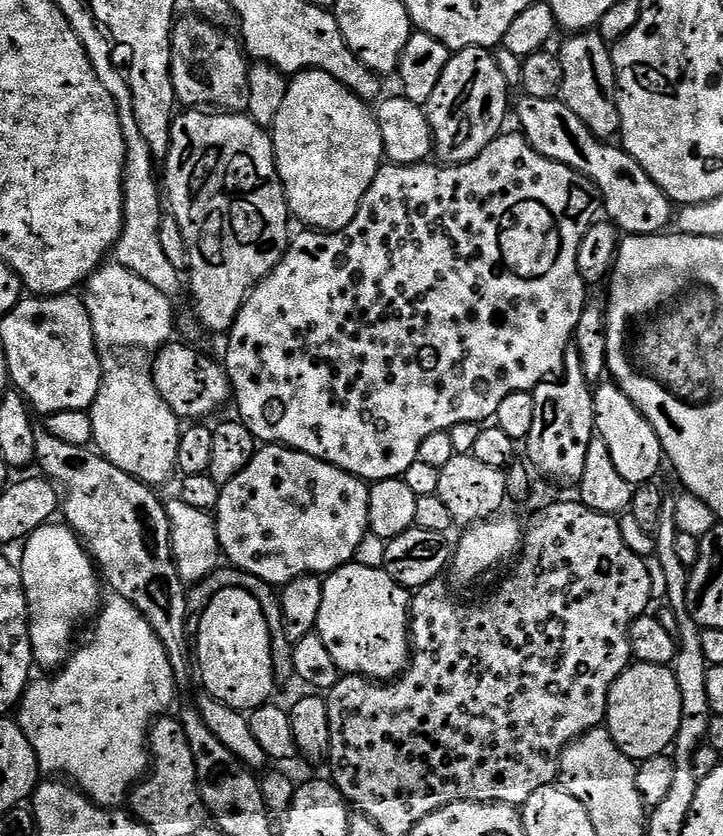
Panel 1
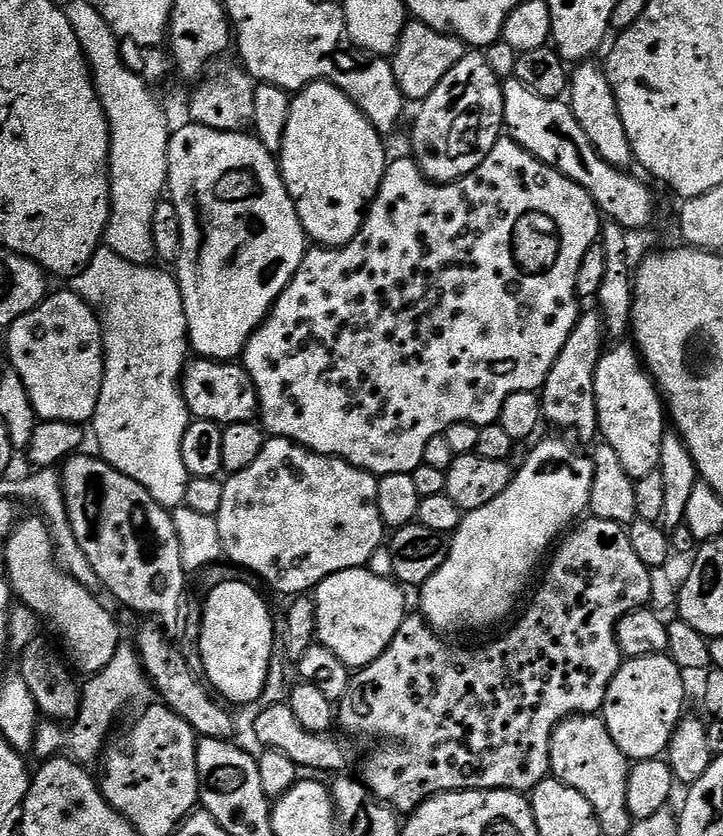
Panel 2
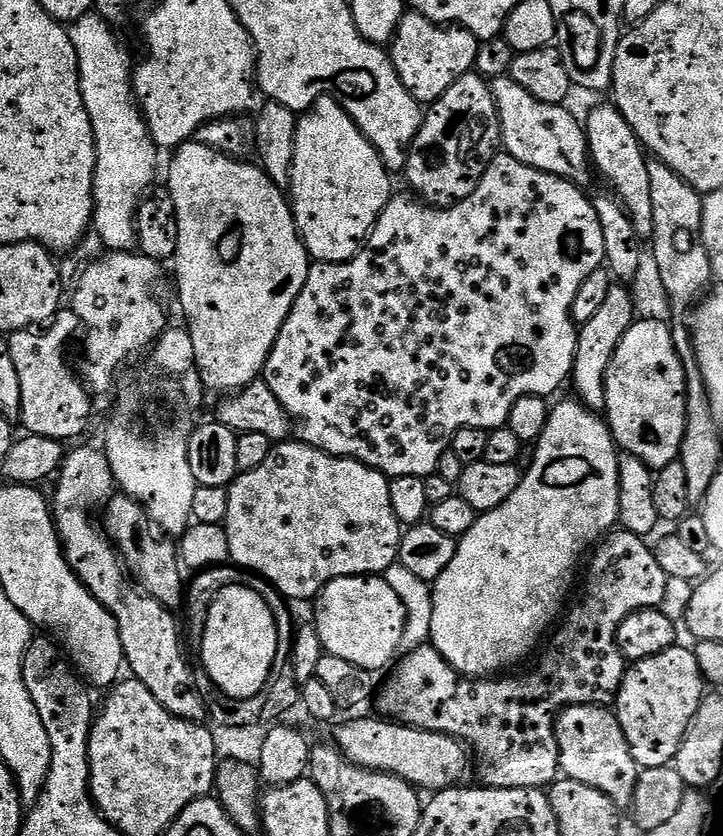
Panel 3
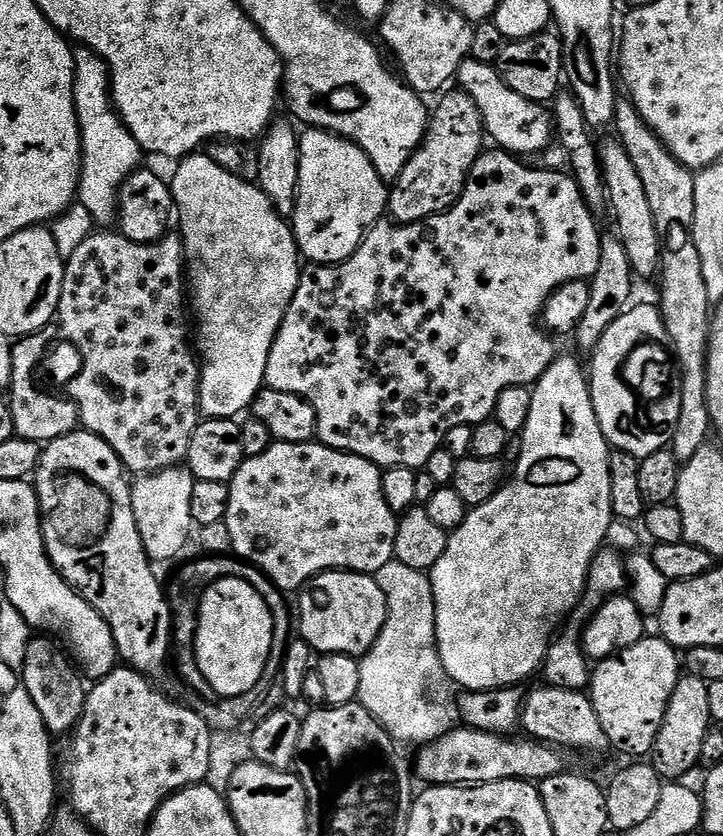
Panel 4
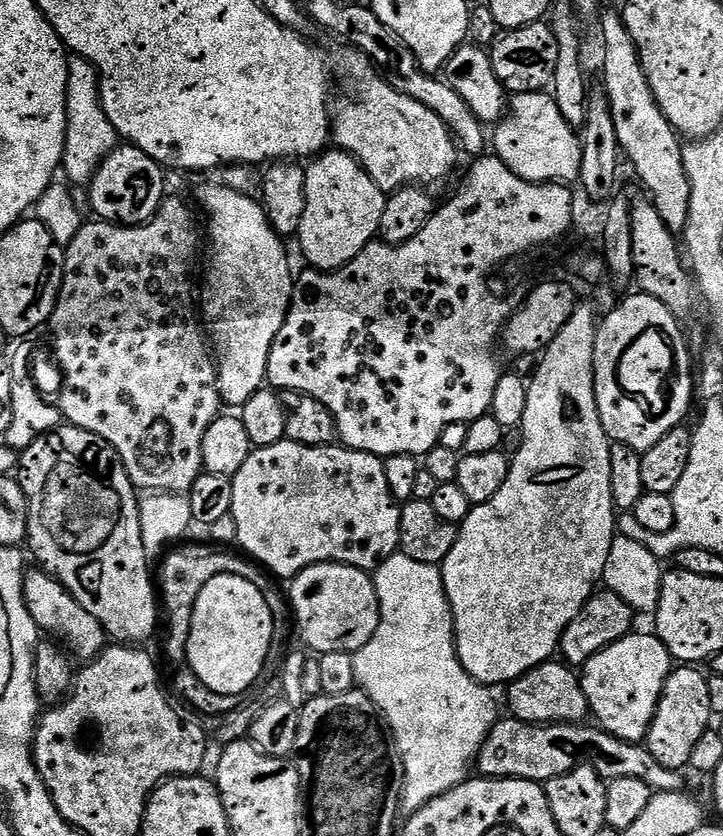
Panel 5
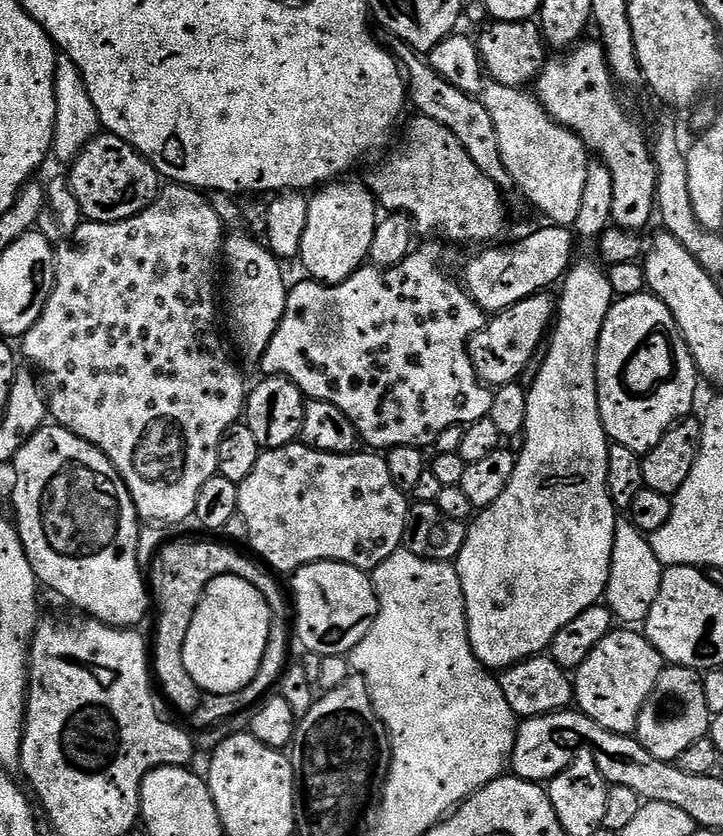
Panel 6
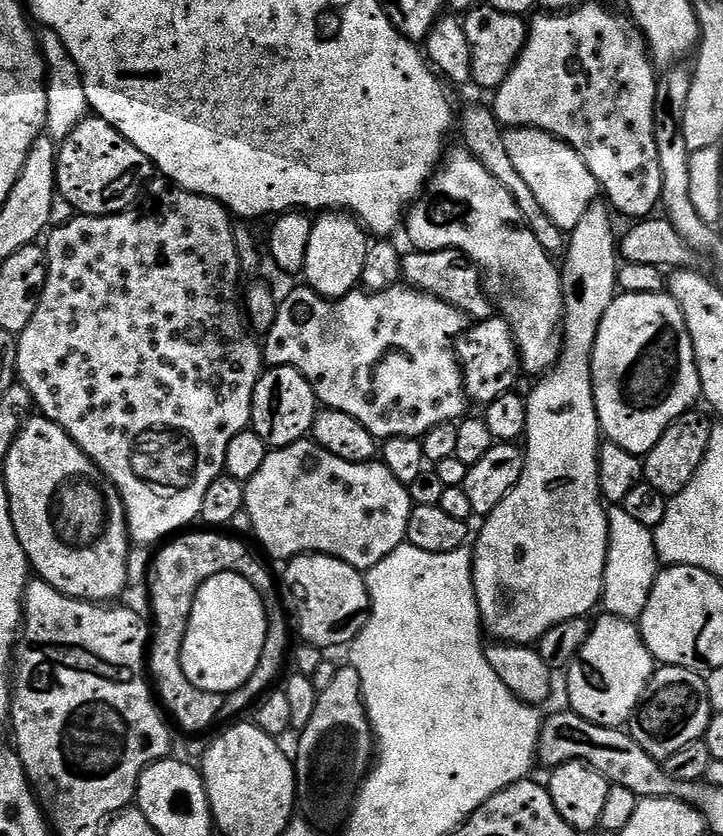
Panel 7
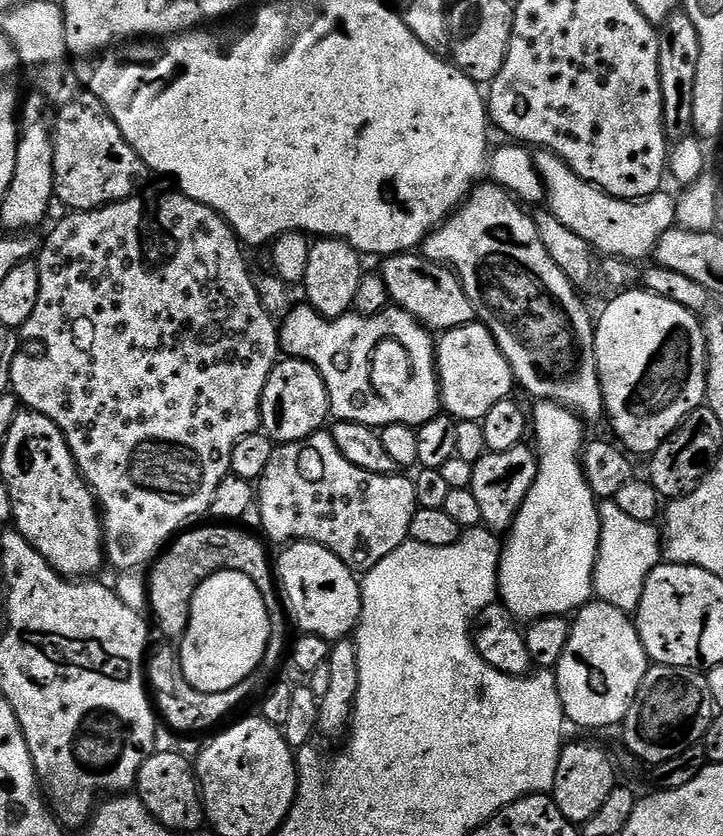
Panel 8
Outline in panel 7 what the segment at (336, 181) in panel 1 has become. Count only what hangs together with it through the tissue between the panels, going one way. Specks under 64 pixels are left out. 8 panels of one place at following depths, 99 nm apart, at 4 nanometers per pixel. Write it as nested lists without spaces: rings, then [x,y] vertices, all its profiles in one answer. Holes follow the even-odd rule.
[[[339,210],[319,213],[313,219],[310,230],[310,246],[306,246],[306,262],[302,273],[310,287],[320,296],[338,300],[353,291],[362,278],[362,262],[366,262],[366,250],[370,236],[355,216]]]

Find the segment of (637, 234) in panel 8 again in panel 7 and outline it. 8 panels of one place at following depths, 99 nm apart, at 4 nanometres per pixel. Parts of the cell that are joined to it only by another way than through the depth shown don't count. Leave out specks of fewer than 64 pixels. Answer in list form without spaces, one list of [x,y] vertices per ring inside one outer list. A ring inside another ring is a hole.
[[[536,128],[509,129],[503,133],[508,157],[522,180],[536,196],[553,224],[570,232],[591,203],[597,201],[599,184],[581,156],[564,140]]]

